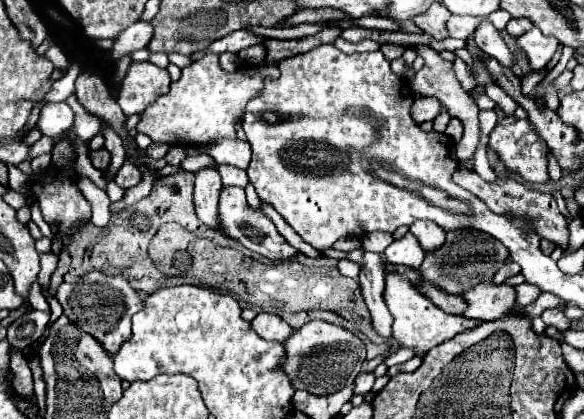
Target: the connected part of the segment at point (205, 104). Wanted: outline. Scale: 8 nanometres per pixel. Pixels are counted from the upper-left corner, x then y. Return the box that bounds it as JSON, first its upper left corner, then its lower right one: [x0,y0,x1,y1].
[136,53,278,147]

